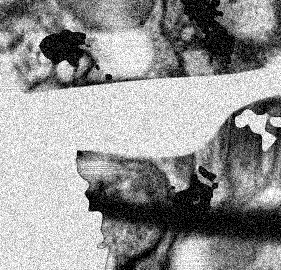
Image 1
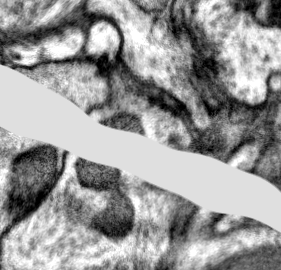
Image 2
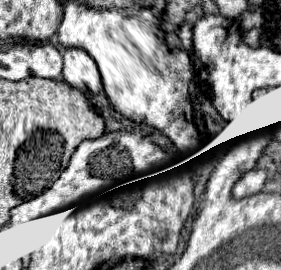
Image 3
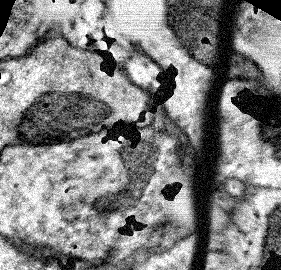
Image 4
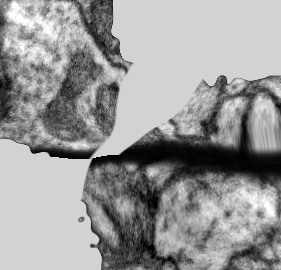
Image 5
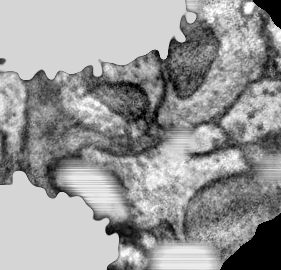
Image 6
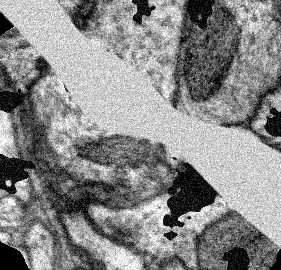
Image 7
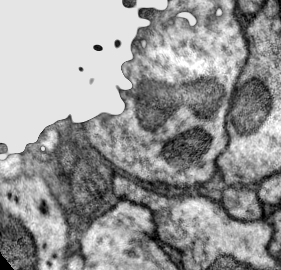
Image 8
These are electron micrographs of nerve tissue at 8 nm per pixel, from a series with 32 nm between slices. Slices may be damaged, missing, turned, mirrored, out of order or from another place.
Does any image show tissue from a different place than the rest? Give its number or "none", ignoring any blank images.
none

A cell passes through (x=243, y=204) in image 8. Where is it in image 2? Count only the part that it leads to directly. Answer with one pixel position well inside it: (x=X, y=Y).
(x=104, y=40)

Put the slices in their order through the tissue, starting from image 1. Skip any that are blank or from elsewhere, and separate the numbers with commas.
1, 7, 6, 4, 3, 2, 5, 8

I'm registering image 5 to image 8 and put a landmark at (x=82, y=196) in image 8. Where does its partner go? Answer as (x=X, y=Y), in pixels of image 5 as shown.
(x=131, y=229)

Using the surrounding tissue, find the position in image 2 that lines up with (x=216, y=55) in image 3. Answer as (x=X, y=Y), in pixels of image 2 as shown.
(x=222, y=32)

